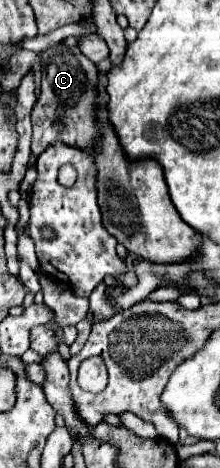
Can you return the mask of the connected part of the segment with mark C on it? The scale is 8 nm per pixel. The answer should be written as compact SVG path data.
M57 43L41 53L41 71L43 71L43 81L41 81L41 95L33 107L31 113L31 123L33 123L33 137L31 137L31 153L37 157L47 149L47 145L53 145L55 141L79 147L79 149L89 149L93 153L93 141L99 135L97 125L95 125L95 93L97 93L97 67L91 63L77 47L67 47L65 43Z

